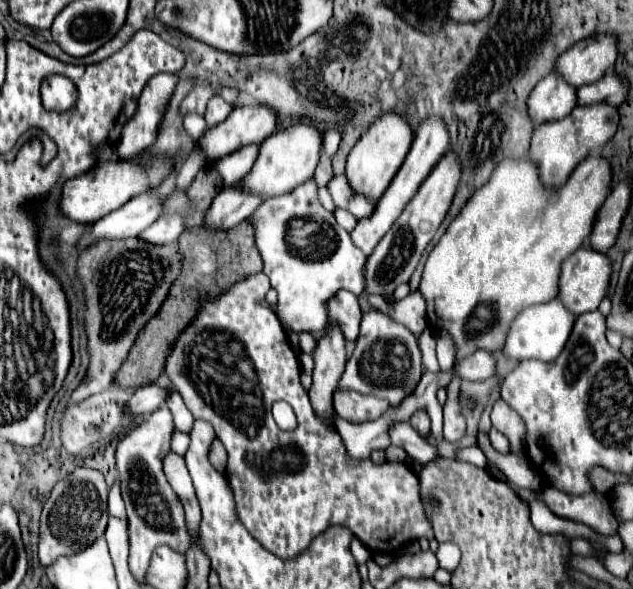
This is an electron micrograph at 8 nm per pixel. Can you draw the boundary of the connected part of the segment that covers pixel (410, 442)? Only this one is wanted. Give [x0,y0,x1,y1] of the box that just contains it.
[389,423,440,465]

